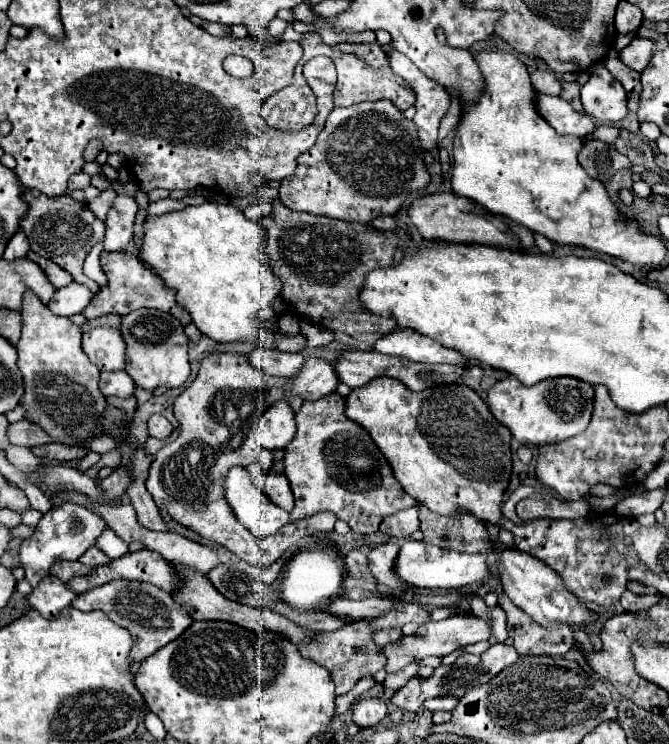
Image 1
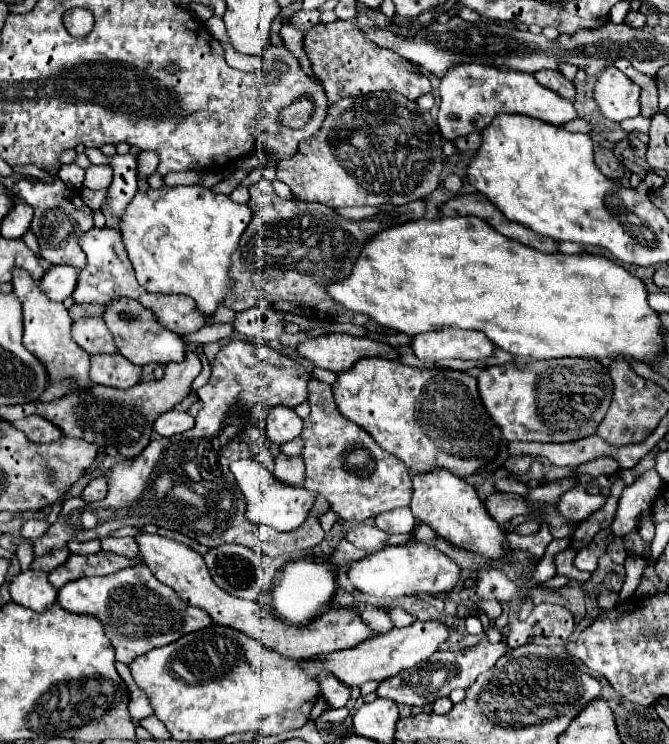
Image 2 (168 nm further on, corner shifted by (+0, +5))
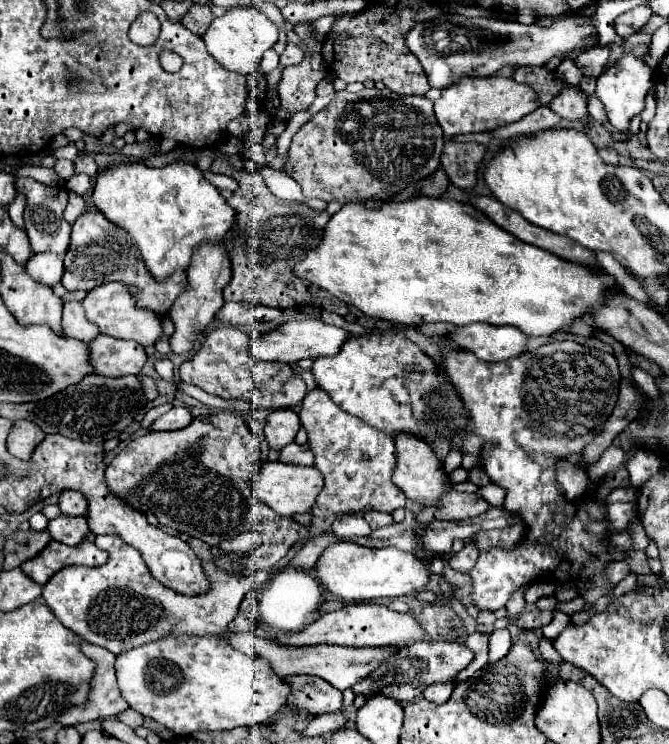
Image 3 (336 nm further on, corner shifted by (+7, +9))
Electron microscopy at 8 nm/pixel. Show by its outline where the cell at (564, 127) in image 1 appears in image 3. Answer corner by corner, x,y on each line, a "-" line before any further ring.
478,77
460,79
452,87
442,91
442,97
434,103
436,119
446,137
494,131
496,127
520,121
524,115
540,107
536,93
528,85
520,85
508,77

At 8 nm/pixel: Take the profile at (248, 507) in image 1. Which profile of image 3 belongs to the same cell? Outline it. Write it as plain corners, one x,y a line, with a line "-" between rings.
264,463
260,473
254,479
254,489
256,495
270,505
274,511
278,511
284,517
292,517
294,513
306,513
312,509
318,493
324,487
324,477
316,467
302,467
302,465
292,465
292,463

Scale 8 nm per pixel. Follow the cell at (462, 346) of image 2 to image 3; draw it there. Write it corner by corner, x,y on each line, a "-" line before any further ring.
474,323
470,327
456,327
450,339
462,347
474,351
482,361
506,361
520,357
528,343
528,335
518,327
490,327

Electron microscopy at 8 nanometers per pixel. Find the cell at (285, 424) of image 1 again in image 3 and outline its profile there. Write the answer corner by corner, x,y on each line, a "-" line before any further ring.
276,409
266,417
264,437
266,443
274,449
290,445
300,429
300,417
292,409

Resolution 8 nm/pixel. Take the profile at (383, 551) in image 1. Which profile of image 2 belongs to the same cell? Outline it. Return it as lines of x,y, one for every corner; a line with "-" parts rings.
359,523
359,525
353,525
347,533
347,541
351,541
355,547
367,551
367,553
375,553
379,549
385,547
385,541
387,541
387,533
377,529
377,527
369,527
365,523

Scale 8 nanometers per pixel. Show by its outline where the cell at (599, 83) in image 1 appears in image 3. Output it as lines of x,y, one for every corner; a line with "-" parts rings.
624,53
622,59
618,59
610,71
604,71
596,79
596,95
602,101
608,113
608,121
614,131
628,133
632,117
644,111
646,95
650,89
652,89
652,69
642,59
638,59
634,53

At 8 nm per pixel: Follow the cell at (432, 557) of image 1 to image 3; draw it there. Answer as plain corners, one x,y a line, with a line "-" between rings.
338,541
326,547
326,551
322,551
322,555
318,557
314,575
326,591
348,603
372,601
380,597
412,595
424,589
424,585
430,579
428,567
422,561
418,561
412,553
398,551
394,547
374,549
350,541

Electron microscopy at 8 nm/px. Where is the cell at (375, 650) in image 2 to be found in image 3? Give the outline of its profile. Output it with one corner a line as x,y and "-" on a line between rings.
254,631
230,633
230,635
226,635
226,641
236,651
240,651
248,657
266,659
270,663
272,671
280,677
314,675
314,677
328,681
330,685
334,685
340,691
352,687
358,679
364,679
366,675
370,675
370,671
374,671
374,667
378,667
378,663
382,663
382,659
386,659
386,655
390,655
390,651
398,651
398,647
384,647
384,649
382,647
338,647
338,645
288,647
288,645
280,645
266,637
258,637

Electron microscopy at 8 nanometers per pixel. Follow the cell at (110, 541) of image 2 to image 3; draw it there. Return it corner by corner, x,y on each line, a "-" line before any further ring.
96,535
96,545
100,549
108,551
108,563
104,563
100,567
68,565
68,567
60,569
44,585
42,599
52,609
52,613
62,621
64,627
74,631
76,635
80,635
88,643
106,647
114,655
120,655
128,649
140,647
144,643
150,643
150,641
156,641
156,639
168,637
168,635
182,635
182,633
184,635
218,635
218,633
224,633
228,623
236,617
242,597
254,585
252,581
246,583
242,577
236,577
234,573
216,573
216,565
212,561
210,547
202,539
190,539
190,547
198,555
198,559
202,561
206,577
210,581
210,589
206,593
200,593
200,595
174,593
170,587
164,587
162,583
158,583
150,575
146,563
140,561
140,553
132,545
124,543
124,539
120,535

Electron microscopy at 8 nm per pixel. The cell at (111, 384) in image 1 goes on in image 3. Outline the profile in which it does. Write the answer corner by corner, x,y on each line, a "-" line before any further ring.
98,335
90,343
90,361
96,369
96,375
124,377
140,373
146,363
146,353
140,343

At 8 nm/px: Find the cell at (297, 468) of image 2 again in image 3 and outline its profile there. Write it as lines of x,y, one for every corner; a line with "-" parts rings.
290,443
290,447
284,447
280,451
280,461
282,463
296,463
296,465
312,465
314,463
314,453
308,445

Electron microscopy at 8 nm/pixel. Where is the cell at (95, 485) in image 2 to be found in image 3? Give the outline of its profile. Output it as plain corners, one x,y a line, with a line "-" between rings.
62,491
58,507
64,515
80,517
80,515
86,515
88,503
86,503
86,497
80,491

